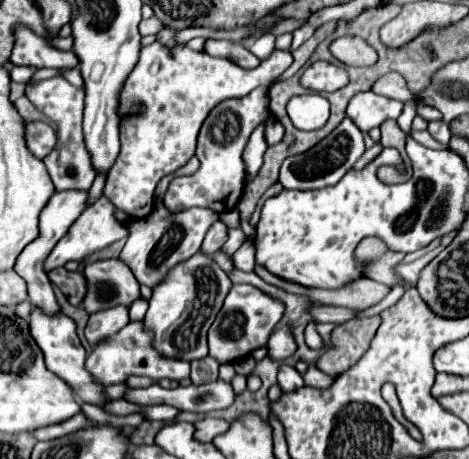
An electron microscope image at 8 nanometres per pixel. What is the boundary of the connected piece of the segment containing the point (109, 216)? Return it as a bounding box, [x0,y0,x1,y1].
[44,198,128,272]

